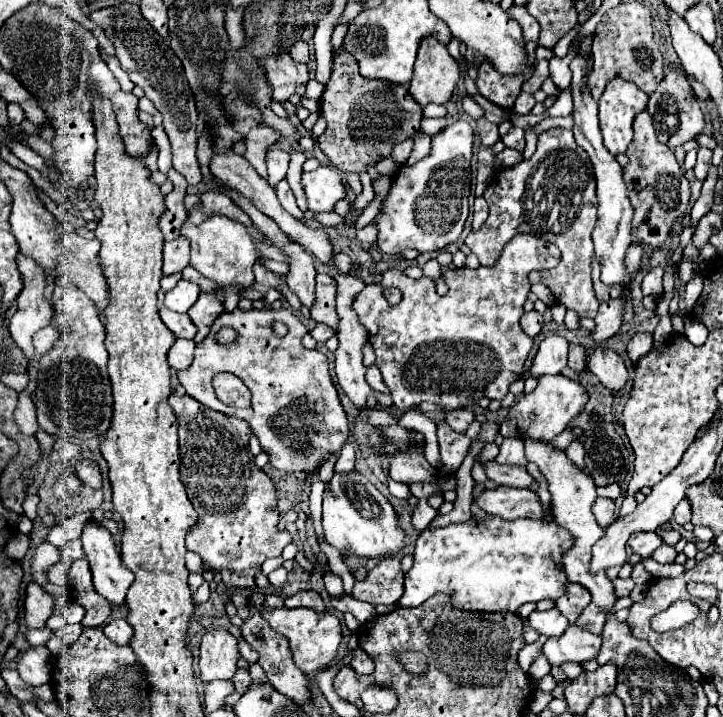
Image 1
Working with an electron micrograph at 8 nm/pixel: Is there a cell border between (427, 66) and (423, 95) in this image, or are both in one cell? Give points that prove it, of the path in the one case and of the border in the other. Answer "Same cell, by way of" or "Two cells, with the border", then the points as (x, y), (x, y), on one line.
Same cell, by way of (425, 80)

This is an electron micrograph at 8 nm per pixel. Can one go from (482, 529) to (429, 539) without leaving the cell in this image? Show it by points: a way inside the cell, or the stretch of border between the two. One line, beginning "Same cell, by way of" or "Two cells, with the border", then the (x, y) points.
Same cell, by way of (486, 534), (450, 551)

